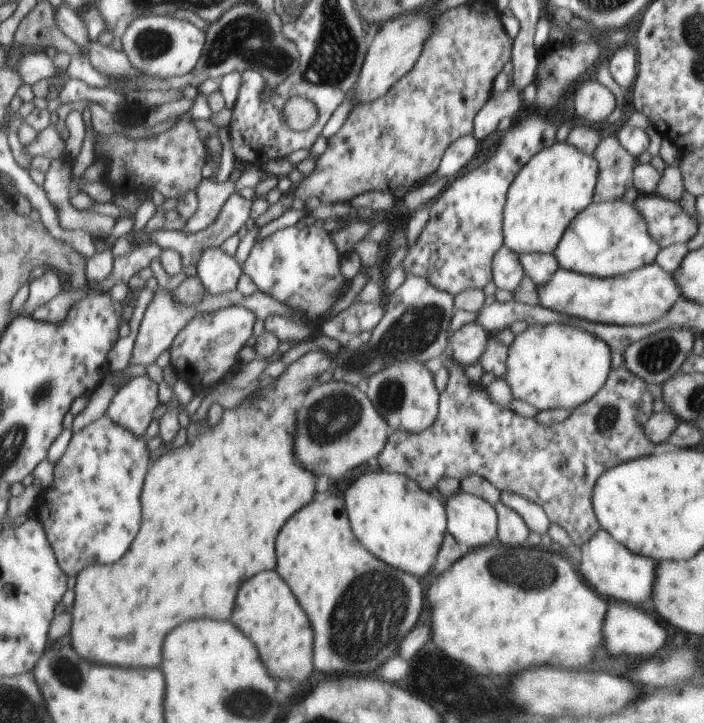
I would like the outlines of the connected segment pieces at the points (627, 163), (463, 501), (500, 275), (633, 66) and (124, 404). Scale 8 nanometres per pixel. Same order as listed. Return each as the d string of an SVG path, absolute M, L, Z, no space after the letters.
M615 136L601 138L592 155L598 162L598 180L594 186L593 202L619 200L631 188L632 170L636 157L625 152Z
M459 490L449 496L446 501L447 532L453 537L457 534L463 536L463 538L458 538L457 541L464 551L489 544L495 538L495 510L489 506L486 499Z
M505 245L494 254L493 277L491 280L499 290L512 292L519 286L523 269L517 255Z
M633 40L619 46L608 57L608 71L613 81L622 88L631 88L637 70L637 52Z
M147 375L137 376L119 389L111 404L107 415L141 438L145 436L151 424L151 412L157 406L157 384Z

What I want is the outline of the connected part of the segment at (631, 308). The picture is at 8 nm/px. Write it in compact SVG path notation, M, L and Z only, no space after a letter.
M655 262L609 278L592 277L558 268L545 285L536 289L540 305L547 310L615 326L639 326L658 321L682 299L682 289L674 275Z

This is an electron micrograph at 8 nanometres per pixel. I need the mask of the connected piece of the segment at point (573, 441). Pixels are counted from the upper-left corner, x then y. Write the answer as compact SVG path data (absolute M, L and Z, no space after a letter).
M462 365L449 368L449 380L441 392L439 418L430 428L417 433L393 431L387 450L380 456L381 470L406 475L418 483L423 490L434 489L443 477L461 481L471 474L477 474L500 492L513 492L529 499L543 509L551 523L566 530L570 549L574 551L587 542L599 529L598 517L594 513L593 488L595 481L614 466L627 460L649 456L653 442L646 436L646 422L651 416L651 394L645 390L645 382L631 374L621 365L611 369L605 384L589 399L570 411L569 416L556 425L543 426L535 417L523 418L513 414L509 408L489 400L483 386L477 386L465 376Z

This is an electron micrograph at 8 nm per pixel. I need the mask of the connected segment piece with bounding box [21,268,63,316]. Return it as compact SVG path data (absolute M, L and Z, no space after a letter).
M50 268L43 275L29 283L29 297L23 304L21 313L33 316L35 310L49 304L62 291L63 285L58 271Z

